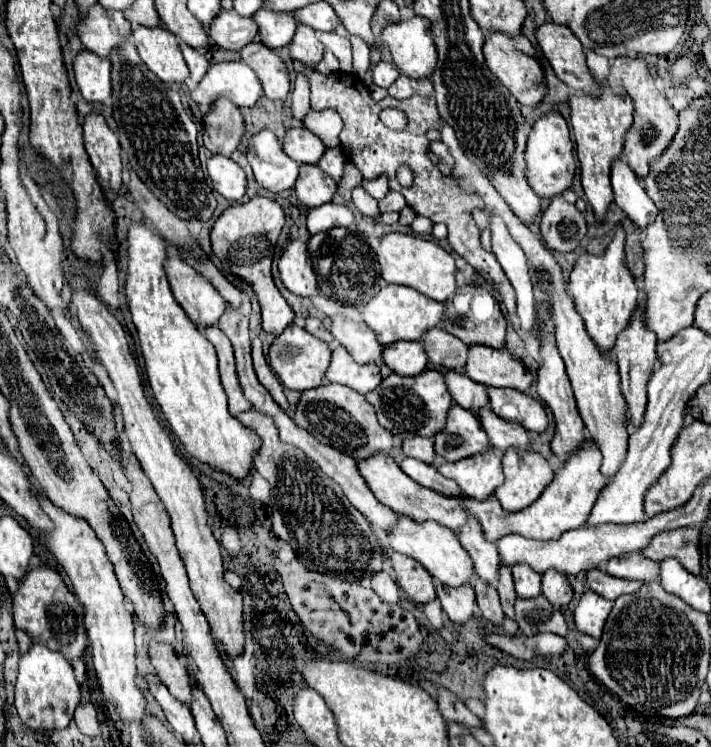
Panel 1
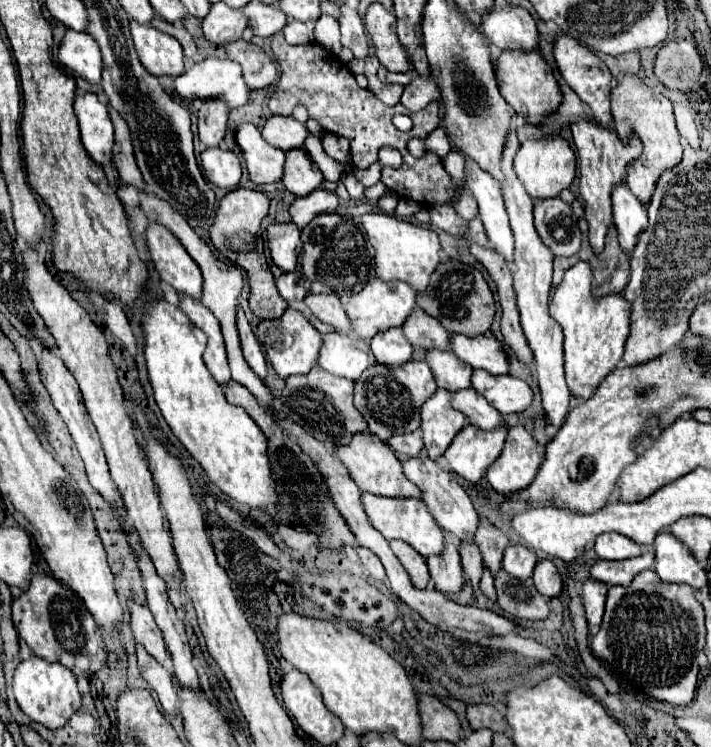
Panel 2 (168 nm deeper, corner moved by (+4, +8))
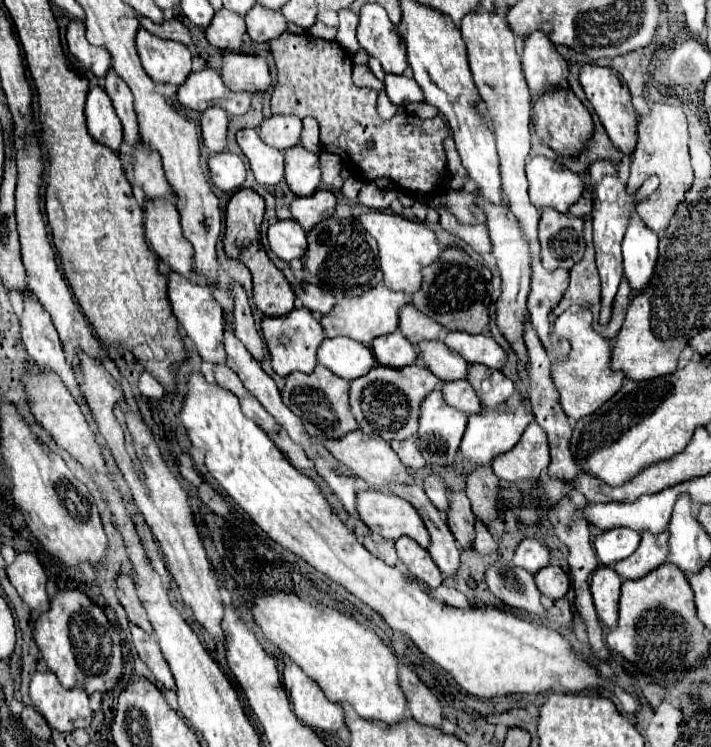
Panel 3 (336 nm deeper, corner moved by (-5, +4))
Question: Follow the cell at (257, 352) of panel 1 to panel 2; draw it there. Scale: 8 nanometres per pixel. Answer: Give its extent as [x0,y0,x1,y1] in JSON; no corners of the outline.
[237,309,267,379]

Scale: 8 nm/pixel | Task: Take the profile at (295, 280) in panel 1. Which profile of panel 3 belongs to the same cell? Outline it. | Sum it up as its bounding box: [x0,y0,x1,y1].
[268,219,306,263]

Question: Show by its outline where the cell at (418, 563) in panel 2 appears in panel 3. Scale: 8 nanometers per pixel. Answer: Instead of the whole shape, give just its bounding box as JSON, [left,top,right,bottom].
[396,537,444,589]

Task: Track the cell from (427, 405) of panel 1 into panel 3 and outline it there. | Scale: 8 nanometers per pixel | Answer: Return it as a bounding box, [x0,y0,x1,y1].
[350,365,440,441]

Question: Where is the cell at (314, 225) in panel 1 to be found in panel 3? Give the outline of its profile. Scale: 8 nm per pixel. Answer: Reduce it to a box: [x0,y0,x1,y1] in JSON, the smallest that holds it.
[290,189,338,231]

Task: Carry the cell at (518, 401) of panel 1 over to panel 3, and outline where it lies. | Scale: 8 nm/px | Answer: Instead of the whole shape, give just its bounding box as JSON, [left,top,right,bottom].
[466,363,516,407]

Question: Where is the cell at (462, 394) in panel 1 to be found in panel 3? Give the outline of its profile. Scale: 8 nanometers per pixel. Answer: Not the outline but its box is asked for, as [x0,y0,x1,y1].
[418,341,468,381]

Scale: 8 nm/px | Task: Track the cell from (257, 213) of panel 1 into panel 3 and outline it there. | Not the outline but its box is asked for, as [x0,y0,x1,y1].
[224,189,294,317]

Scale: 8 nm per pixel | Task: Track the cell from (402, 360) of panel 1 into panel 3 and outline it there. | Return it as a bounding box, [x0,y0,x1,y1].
[372,331,418,367]

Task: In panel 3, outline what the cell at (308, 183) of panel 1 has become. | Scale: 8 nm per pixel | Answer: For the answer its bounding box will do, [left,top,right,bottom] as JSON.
[284,145,322,197]

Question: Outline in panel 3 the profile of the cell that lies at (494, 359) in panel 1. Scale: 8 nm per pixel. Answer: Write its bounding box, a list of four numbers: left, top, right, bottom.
[444,331,506,369]

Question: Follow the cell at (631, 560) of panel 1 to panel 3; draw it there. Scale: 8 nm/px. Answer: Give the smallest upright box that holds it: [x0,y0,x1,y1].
[594,531,640,565]

